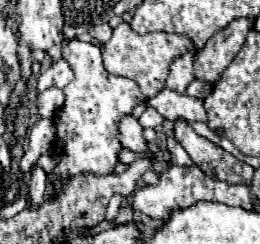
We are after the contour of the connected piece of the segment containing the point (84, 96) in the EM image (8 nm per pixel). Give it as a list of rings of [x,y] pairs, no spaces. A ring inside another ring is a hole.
[[[74,39],[62,47],[62,57],[70,63],[74,79],[64,87],[66,103],[56,119],[58,147],[62,153],[56,169],[48,175],[46,197],[54,195],[60,189],[60,185],[52,185],[52,181],[58,181],[60,177],[78,175],[78,173],[94,173],[94,175],[112,173],[114,165],[118,163],[118,151],[122,147],[120,141],[116,139],[118,121],[124,115],[130,115],[132,109],[144,101],[144,95],[140,93],[138,85],[132,79],[110,75],[104,69],[100,45],[82,43]]]

